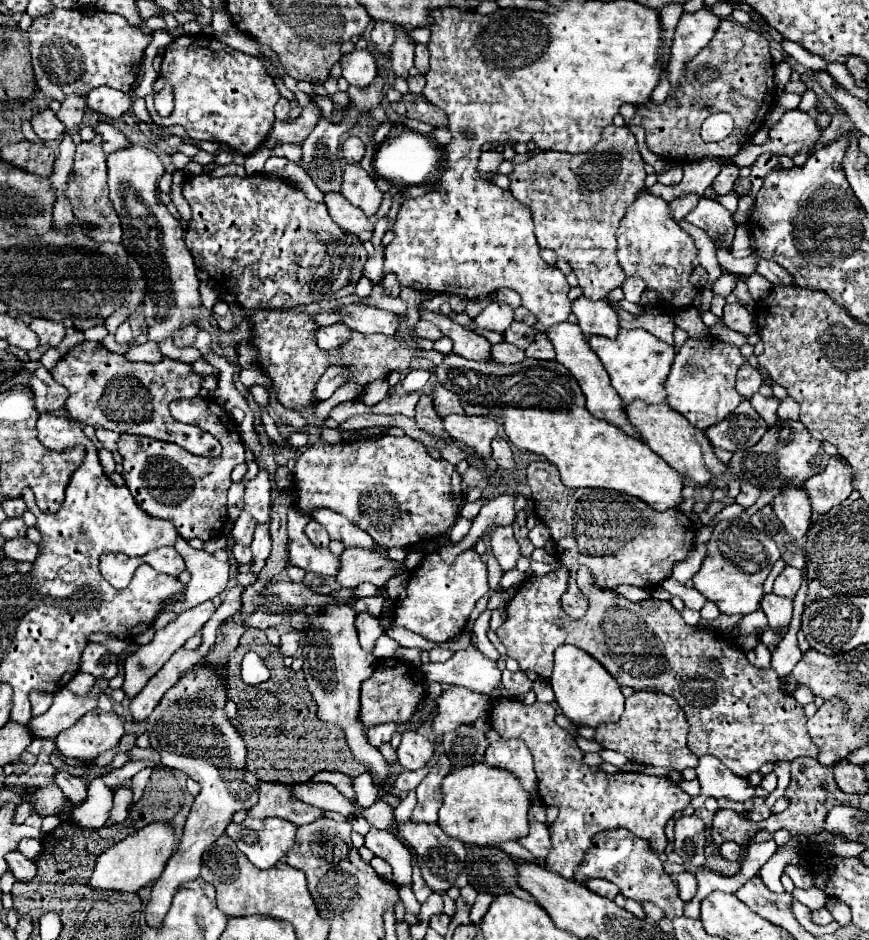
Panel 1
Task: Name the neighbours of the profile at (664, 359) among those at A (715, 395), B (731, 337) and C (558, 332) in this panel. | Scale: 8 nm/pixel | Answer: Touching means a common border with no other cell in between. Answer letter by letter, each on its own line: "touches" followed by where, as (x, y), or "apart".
A: touches (666, 377)
B: apart
C: touches (605, 370)

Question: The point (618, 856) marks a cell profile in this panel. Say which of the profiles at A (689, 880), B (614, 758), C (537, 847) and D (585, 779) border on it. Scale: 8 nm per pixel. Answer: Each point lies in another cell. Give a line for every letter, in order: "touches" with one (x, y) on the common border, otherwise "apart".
A: touches (677, 891)
B: apart
C: apart
D: touches (611, 830)

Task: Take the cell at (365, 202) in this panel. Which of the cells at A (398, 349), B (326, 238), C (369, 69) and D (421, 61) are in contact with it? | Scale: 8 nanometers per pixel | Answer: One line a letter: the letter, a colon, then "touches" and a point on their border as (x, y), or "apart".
A: apart
B: apart
C: apart
D: apart

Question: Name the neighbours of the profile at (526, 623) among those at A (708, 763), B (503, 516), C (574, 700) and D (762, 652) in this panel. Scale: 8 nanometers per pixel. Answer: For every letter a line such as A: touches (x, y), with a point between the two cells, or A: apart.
A: touches (722, 764)
B: apart
C: touches (589, 655)
D: touches (755, 665)

